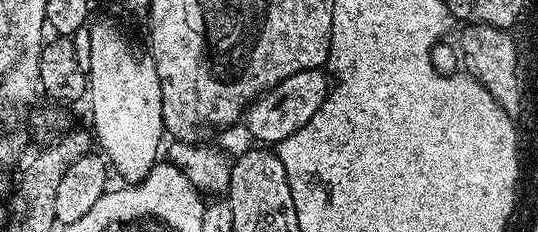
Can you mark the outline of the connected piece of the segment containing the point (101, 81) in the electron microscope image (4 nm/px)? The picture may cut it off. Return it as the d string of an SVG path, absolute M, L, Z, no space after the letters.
M93 19L87 25L88 54L86 75L95 143L113 169L120 171L121 181L139 182L146 170L157 163L160 139L165 139L162 118L162 86L154 58L132 40L112 20Z

